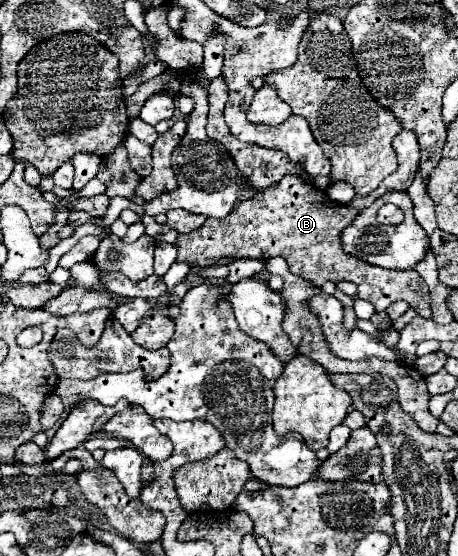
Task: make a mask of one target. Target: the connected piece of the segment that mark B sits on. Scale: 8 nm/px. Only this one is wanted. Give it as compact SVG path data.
M286 174L278 184L266 188L264 192L256 192L248 200L242 200L228 218L208 218L196 232L180 234L176 240L178 262L186 262L194 268L206 268L218 264L220 260L230 262L240 258L256 258L266 262L282 256L292 274L308 280L314 286L322 286L328 280L334 284L342 280L354 282L358 286L358 298L368 300L376 312L386 310L396 300L404 300L416 308L420 316L430 318L428 286L416 270L384 270L342 250L340 234L354 222L356 216L356 208L336 204L324 190L306 182L300 174Z

